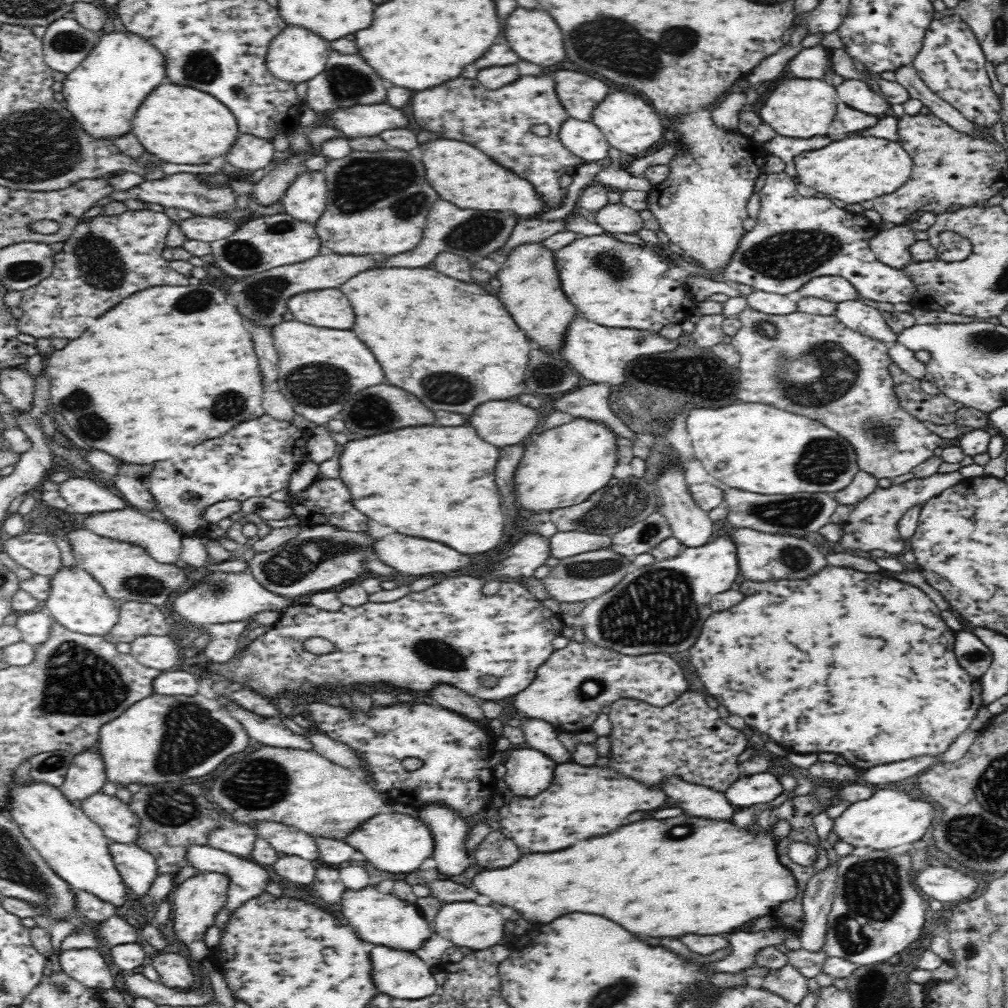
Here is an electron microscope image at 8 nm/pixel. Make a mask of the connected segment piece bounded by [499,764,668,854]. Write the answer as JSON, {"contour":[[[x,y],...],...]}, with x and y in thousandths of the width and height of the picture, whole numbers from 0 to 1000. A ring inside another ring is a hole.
{"contour":[[[556,758],[550,768],[550,780],[529,791],[510,789],[496,802],[496,823],[518,847],[552,845],[567,839],[573,833],[605,827],[623,808],[631,804],[649,804],[663,796],[655,780],[637,778],[607,762]]]}

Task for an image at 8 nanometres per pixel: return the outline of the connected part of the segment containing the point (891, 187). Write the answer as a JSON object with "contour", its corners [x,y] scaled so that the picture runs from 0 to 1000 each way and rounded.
{"contour":[[[847,135],[813,149],[795,151],[788,156],[788,163],[796,183],[823,192],[822,196],[836,203],[851,202],[891,188],[903,177],[906,159],[890,139]]]}

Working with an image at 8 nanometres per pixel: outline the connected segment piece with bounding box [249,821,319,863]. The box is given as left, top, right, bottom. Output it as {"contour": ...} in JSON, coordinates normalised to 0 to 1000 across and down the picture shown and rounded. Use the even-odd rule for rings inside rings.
{"contour":[[[270,814],[247,815],[255,824],[256,830],[264,833],[275,845],[294,848],[315,856],[315,839],[313,831],[294,820]]]}

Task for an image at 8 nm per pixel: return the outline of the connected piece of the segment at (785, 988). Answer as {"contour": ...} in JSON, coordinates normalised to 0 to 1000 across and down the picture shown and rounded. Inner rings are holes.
{"contour":[[[784,956],[762,965],[755,978],[779,990],[785,997],[793,997],[803,984],[802,971]]]}

